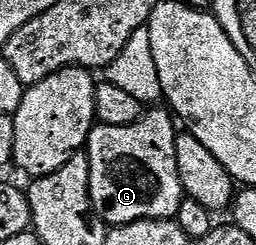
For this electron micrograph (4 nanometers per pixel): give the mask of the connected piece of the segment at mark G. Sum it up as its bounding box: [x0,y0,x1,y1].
[87,108,186,227]

